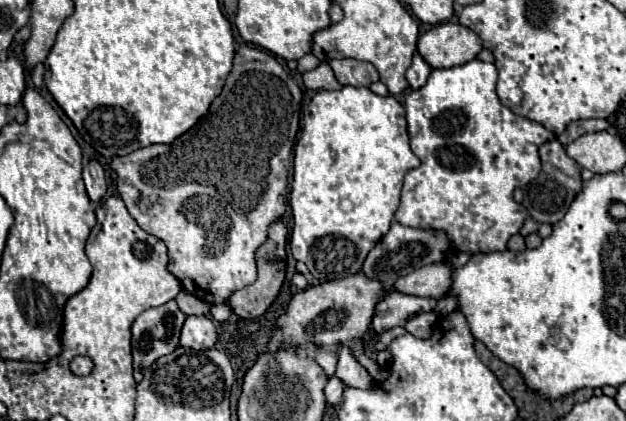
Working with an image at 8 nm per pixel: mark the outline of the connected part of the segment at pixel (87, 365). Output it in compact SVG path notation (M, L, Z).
M75 356L71 360L71 370L73 374L89 374L93 370L93 362L89 356Z

